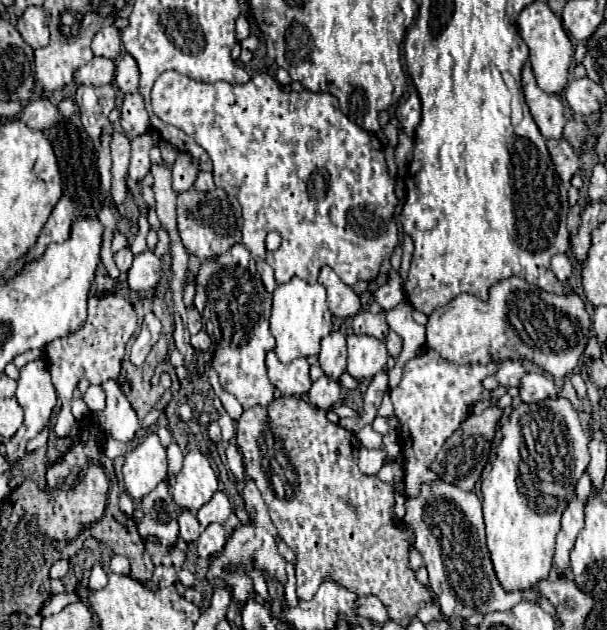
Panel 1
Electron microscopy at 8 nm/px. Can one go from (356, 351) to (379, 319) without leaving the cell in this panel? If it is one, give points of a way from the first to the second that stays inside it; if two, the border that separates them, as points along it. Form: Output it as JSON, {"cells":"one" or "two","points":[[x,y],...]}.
{"cells":"two","points":[[350,331],[358,335],[373,336],[373,338],[378,338],[379,340],[382,340]]}

